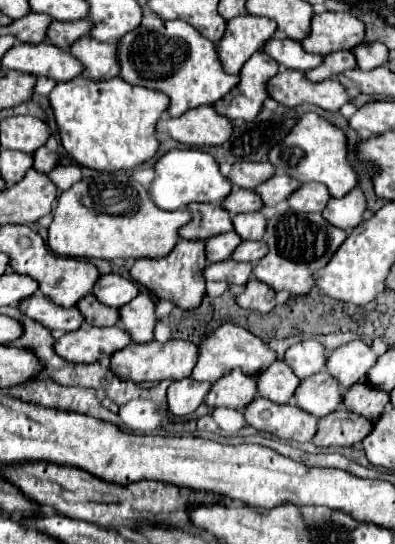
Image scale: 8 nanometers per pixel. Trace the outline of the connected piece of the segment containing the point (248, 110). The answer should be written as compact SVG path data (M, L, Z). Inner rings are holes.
M256 52L244 62L240 70L240 82L222 100L214 104L214 110L228 120L252 120L268 98L266 80L278 72L276 60L264 52Z

